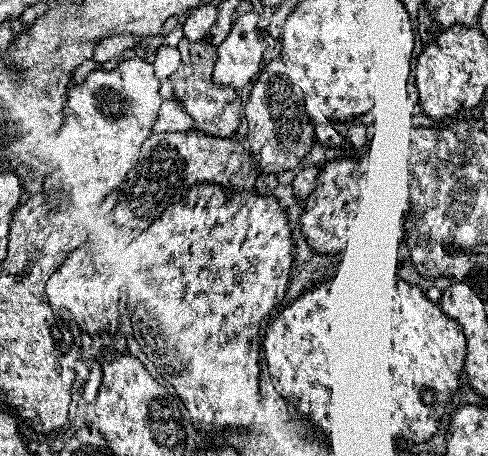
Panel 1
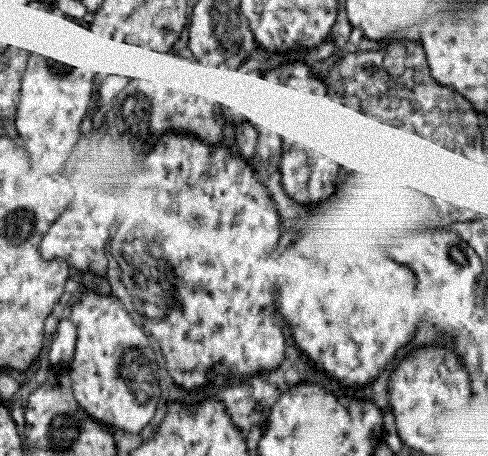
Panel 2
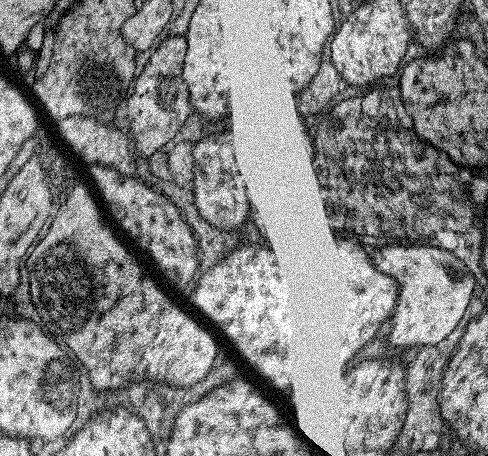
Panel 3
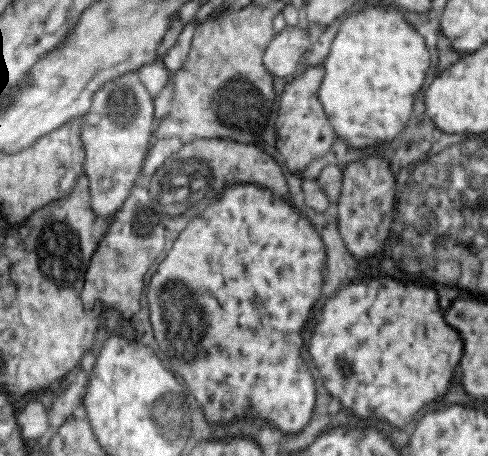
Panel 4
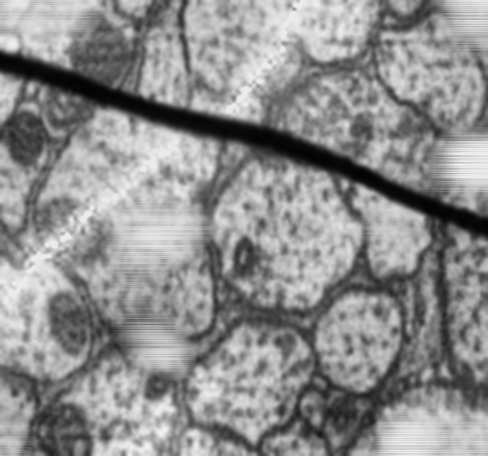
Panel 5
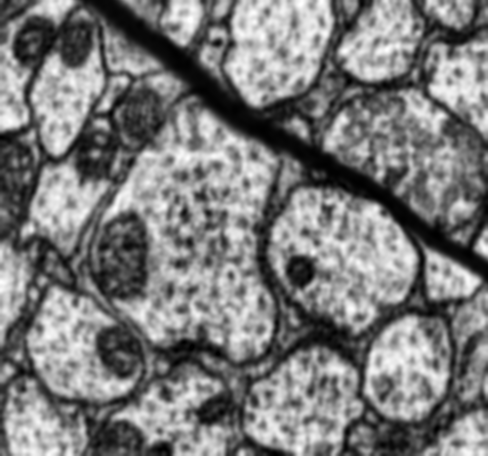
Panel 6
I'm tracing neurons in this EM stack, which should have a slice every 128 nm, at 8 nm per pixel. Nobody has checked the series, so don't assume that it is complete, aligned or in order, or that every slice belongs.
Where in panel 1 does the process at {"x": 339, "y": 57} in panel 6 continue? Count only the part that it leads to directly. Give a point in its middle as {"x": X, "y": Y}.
{"x": 453, "y": 73}

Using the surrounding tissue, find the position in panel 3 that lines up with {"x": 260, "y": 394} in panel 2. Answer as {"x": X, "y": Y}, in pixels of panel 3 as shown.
{"x": 176, "y": 401}

